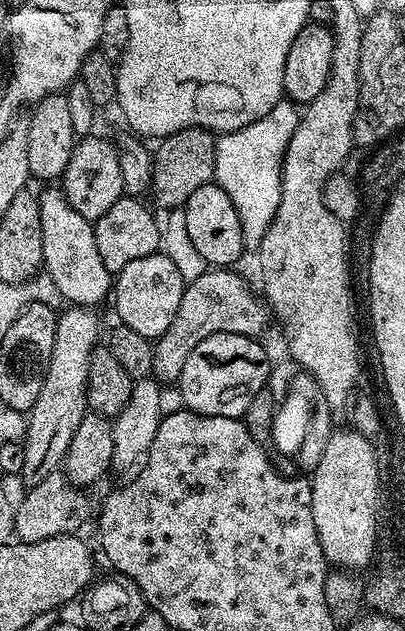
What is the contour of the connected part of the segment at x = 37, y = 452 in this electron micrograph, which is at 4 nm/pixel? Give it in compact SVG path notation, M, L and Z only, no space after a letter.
M70 305L57 316L56 337L44 377L44 389L40 389L36 405L32 405L28 412L26 438L21 440L24 467L20 479L21 482L26 482L27 488L44 481L48 473L59 470L65 464L68 445L72 443L76 428L88 412L86 382L90 372L90 359L94 356L94 348L100 343L98 319L93 314L95 312L91 308Z

